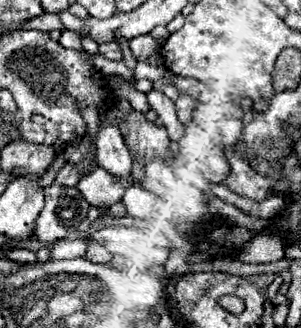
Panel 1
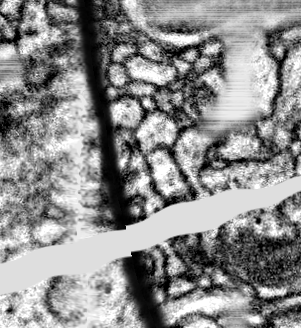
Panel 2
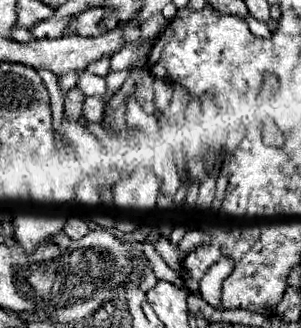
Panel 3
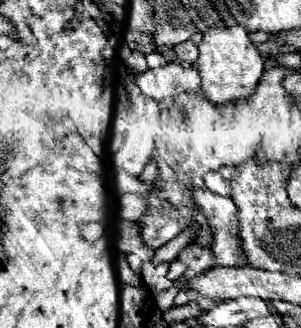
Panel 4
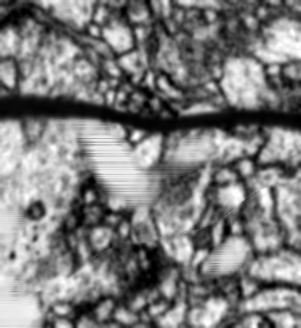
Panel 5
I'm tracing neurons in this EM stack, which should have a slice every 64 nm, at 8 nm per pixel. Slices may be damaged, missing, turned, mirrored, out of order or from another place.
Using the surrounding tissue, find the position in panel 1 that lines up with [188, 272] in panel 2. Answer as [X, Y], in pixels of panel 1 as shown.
[104, 62]

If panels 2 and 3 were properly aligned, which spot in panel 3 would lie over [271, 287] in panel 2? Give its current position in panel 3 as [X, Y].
[18, 71]

